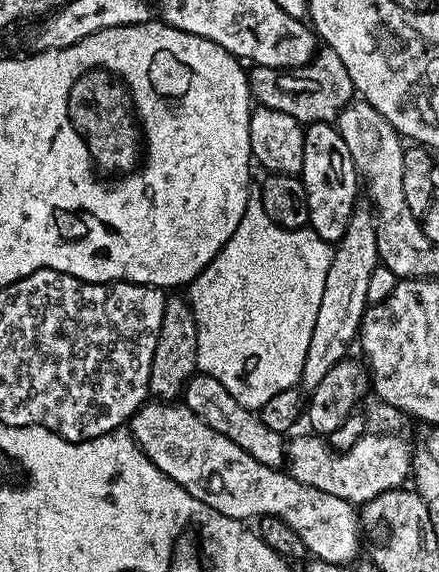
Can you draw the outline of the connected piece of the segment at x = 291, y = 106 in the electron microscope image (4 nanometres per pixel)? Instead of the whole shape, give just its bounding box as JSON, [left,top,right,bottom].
[248,47,355,126]

